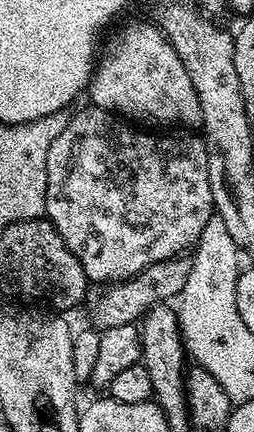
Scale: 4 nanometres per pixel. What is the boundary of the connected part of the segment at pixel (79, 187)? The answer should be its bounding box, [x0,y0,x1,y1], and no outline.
[45,106,214,286]

